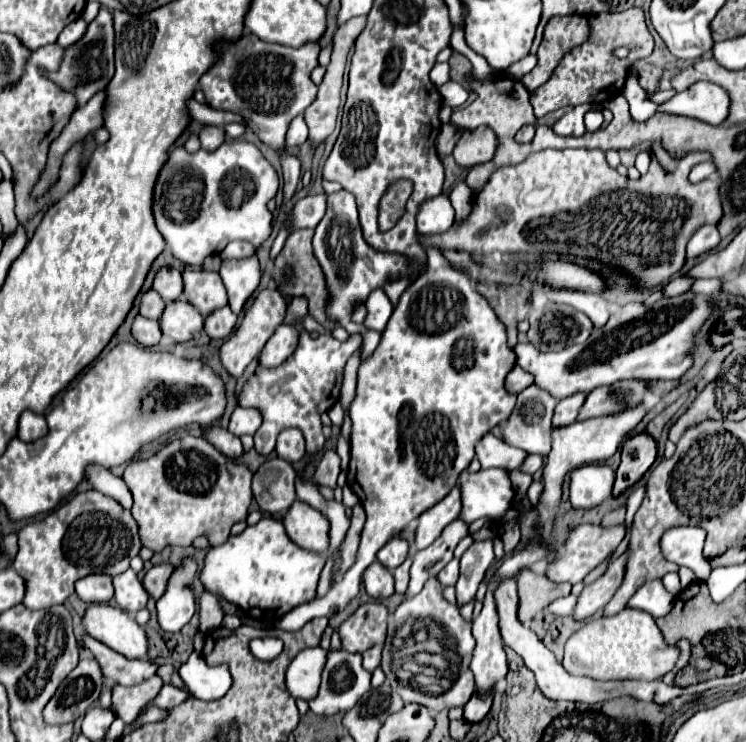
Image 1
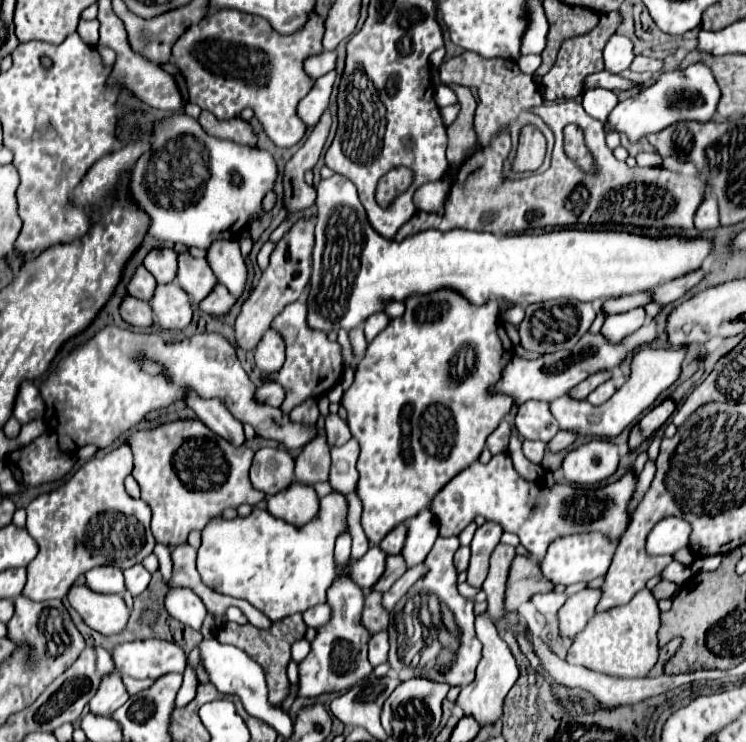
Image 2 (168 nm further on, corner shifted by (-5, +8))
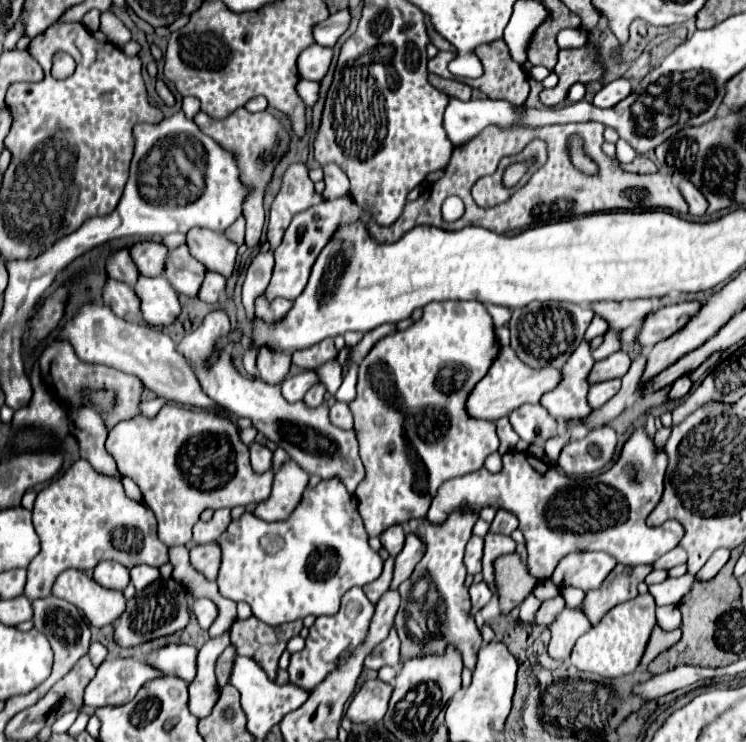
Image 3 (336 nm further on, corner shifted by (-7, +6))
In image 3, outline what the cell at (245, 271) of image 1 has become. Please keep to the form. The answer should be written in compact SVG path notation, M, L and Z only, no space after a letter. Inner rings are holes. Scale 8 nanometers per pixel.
M192 228L188 232L188 248L190 254L208 270L220 272L226 278L232 276L238 244L226 238L226 234L212 232L206 228Z

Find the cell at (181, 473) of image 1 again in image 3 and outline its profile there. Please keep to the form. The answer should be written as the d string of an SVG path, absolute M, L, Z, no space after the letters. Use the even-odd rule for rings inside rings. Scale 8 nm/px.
M162 406L162 410L154 418L138 416L134 420L118 422L106 440L108 454L116 460L118 472L122 476L130 476L142 490L144 502L152 508L158 520L158 538L166 546L188 544L192 540L192 526L198 522L200 514L206 508L234 508L264 502L270 496L272 488L272 472L254 474L250 466L248 446L240 442L238 430L232 422L224 420L206 410L188 410L182 406Z

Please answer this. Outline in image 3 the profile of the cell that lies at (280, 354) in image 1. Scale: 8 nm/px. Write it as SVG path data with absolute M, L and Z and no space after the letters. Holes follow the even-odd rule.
M260 348L256 366L260 380L266 384L280 384L290 370L290 356L286 352L272 352L272 348Z

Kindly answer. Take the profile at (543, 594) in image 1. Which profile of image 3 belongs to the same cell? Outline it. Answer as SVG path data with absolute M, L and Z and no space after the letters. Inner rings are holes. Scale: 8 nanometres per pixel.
M516 552L500 556L494 568L496 568L496 588L500 596L500 610L502 614L508 614L512 608L520 606L526 596L532 594L538 580L530 576L528 568L520 562L520 556Z

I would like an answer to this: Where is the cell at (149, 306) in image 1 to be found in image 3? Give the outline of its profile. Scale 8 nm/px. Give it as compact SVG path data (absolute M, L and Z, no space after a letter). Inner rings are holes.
M120 250L120 252L112 254L106 262L106 270L108 270L110 278L120 280L120 282L128 284L130 288L134 288L136 280L140 278L140 270L136 268L136 264L134 264L128 250Z

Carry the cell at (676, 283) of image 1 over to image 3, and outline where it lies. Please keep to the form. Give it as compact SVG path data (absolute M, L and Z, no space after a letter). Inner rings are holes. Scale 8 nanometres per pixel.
M594 316L594 320L592 320L592 324L588 326L588 330L586 330L586 336L584 336L584 338L590 342L592 338L602 336L606 330L608 330L608 322L606 322L602 316Z

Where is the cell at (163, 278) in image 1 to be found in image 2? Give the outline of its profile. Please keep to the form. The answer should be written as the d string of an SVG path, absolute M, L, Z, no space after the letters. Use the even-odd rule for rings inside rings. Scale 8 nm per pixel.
M162 246L162 248L154 248L146 254L144 266L156 278L158 284L168 284L174 280L174 274L178 270L176 258L178 258L178 254L172 248Z

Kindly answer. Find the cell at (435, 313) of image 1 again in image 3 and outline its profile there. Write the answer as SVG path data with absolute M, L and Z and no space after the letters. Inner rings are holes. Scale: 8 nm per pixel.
M432 302L424 306L424 316L404 332L394 332L376 342L358 368L356 398L348 404L354 414L354 430L360 442L360 458L366 468L364 480L356 488L358 512L368 536L380 536L392 524L424 518L436 490L450 478L476 472L486 456L498 450L494 422L476 420L466 412L468 392L480 382L500 344L494 334L490 312L480 302Z

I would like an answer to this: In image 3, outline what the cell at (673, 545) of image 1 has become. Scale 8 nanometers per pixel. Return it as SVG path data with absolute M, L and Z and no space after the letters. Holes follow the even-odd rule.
M642 428L634 430L624 444L618 462L610 470L594 476L568 478L528 452L508 452L502 456L502 470L498 474L480 468L478 472L444 482L432 500L428 522L444 524L456 510L480 514L488 506L512 512L518 516L528 544L528 570L538 580L548 580L560 558L570 552L602 550L624 566L654 564L662 554L678 546L684 536L684 528L678 522L666 522L656 528L648 528L644 522L660 502L664 472L666 454L654 450L652 440Z

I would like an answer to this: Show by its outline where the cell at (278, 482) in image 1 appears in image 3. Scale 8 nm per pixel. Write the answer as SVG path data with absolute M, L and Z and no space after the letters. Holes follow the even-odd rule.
M258 442L250 444L250 460L252 460L252 470L256 474L264 474L272 470L272 452Z

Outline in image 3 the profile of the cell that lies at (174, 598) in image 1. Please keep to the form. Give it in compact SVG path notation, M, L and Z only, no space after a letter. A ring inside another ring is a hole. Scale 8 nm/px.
M198 598L198 600L192 602L192 614L198 620L200 628L202 630L208 630L210 624L212 624L212 620L216 618L216 606L208 598Z

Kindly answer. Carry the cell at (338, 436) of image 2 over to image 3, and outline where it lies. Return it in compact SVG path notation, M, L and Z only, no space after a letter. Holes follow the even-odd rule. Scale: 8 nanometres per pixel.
M336 402L336 404L330 408L330 420L332 420L332 424L336 424L338 428L352 430L352 412L348 410L348 404Z

